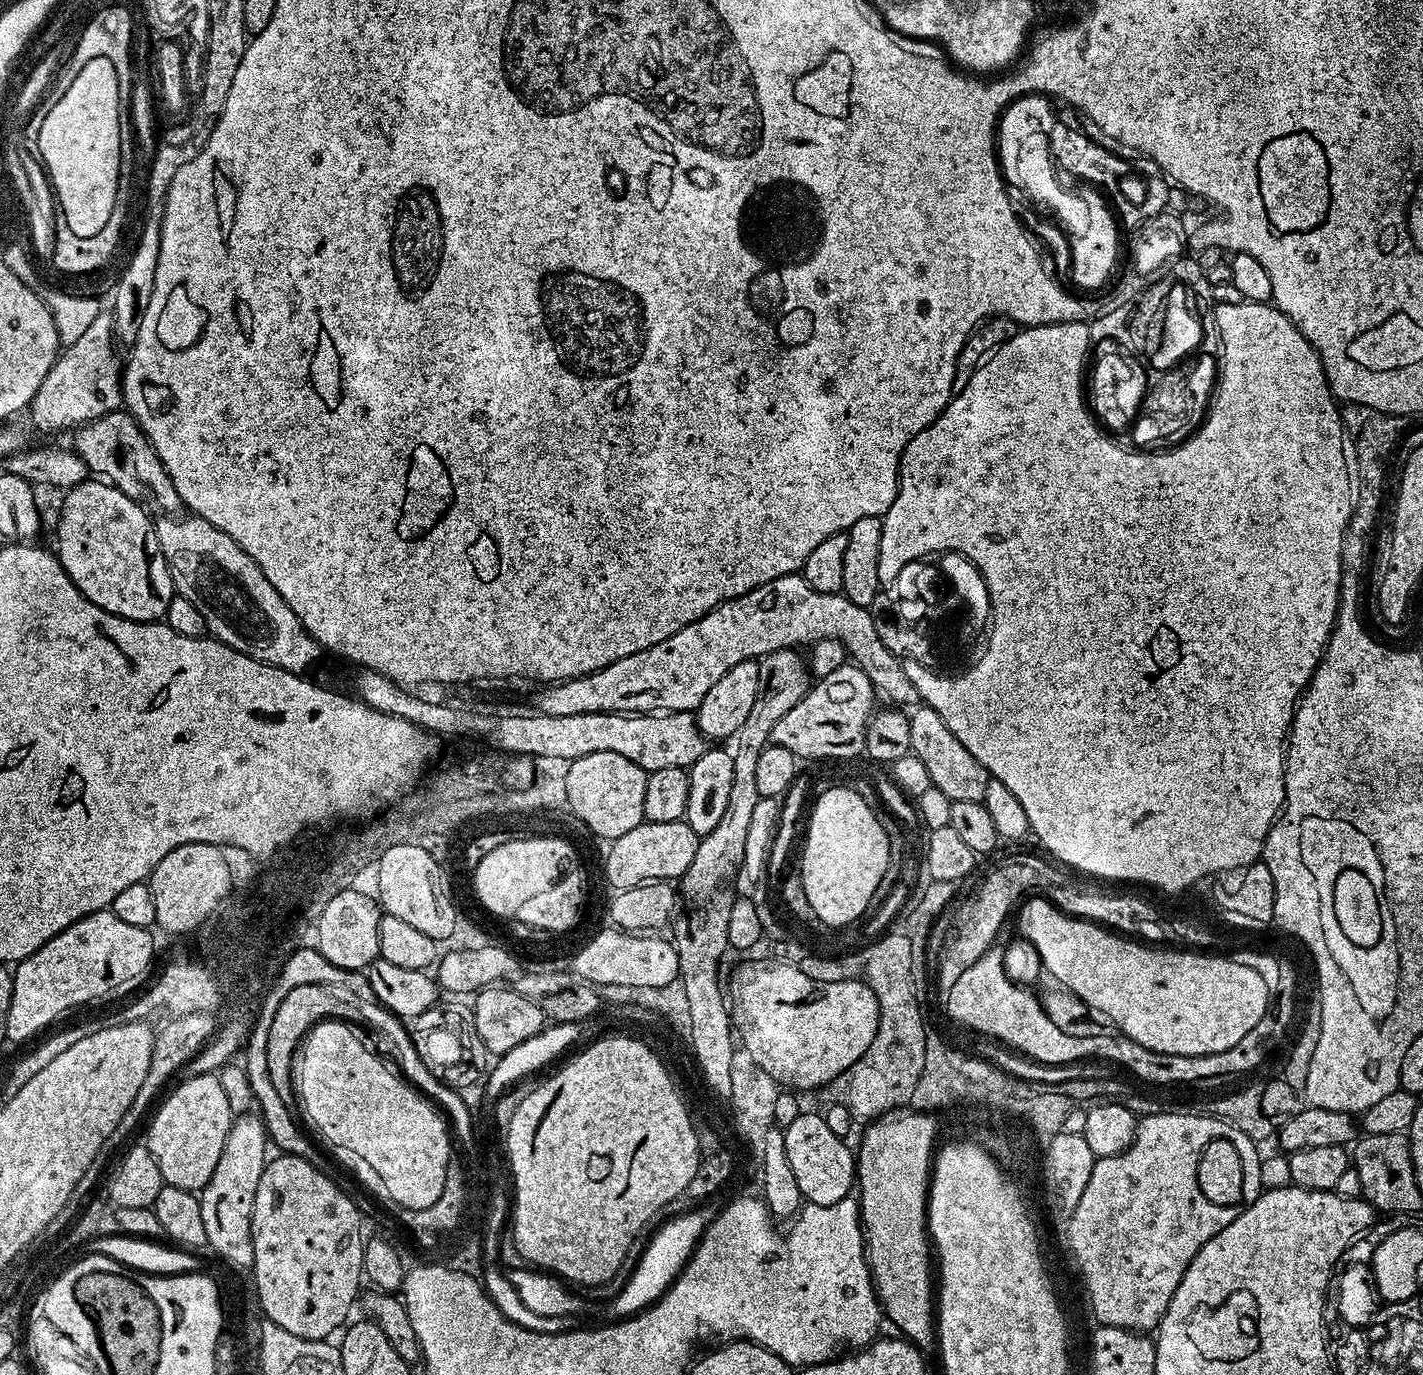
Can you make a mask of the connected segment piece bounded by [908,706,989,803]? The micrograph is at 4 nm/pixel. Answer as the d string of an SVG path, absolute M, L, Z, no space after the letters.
M916 706L911 709L908 716L910 722L910 746L911 755L922 758L926 770L930 774L930 782L933 788L937 788L946 794L950 801L981 802L986 794L986 784L989 779L988 771L950 734L950 726L942 722L942 718L934 709L927 706Z

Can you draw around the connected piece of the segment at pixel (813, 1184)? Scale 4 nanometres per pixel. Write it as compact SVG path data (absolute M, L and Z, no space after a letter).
M808 1110L801 1111L788 1128L783 1129L786 1142L786 1158L790 1158L790 1170L794 1170L794 1179L798 1181L798 1190L807 1203L818 1206L830 1206L839 1200L849 1199L854 1188L856 1160L854 1152L847 1147L845 1140L838 1138L830 1126L826 1126L823 1115L816 1116Z

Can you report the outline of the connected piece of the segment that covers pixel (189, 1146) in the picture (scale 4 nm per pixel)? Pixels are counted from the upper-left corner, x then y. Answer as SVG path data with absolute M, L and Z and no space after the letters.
M216 1074L192 1076L182 1081L157 1110L146 1137L148 1149L158 1162L158 1170L162 1170L165 1184L199 1193L206 1182L210 1182L214 1166L218 1166L233 1119L231 1104Z

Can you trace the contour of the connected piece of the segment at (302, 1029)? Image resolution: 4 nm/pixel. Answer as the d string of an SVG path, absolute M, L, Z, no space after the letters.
M311 984L310 986L294 986L282 1002L278 1002L278 1010L274 1010L274 1022L270 1022L270 1030L264 1036L264 1049L266 1050L266 1063L270 1070L270 1082L274 1082L278 1095L286 1106L295 1109L298 1104L298 1088L294 1083L294 1057L304 1042L305 1036L315 1024L329 1018L352 1018L357 1012L364 1015L364 1020L372 1024L379 1018L382 1008L379 1003L361 1003L359 998L350 994L342 986L330 986L329 984Z

